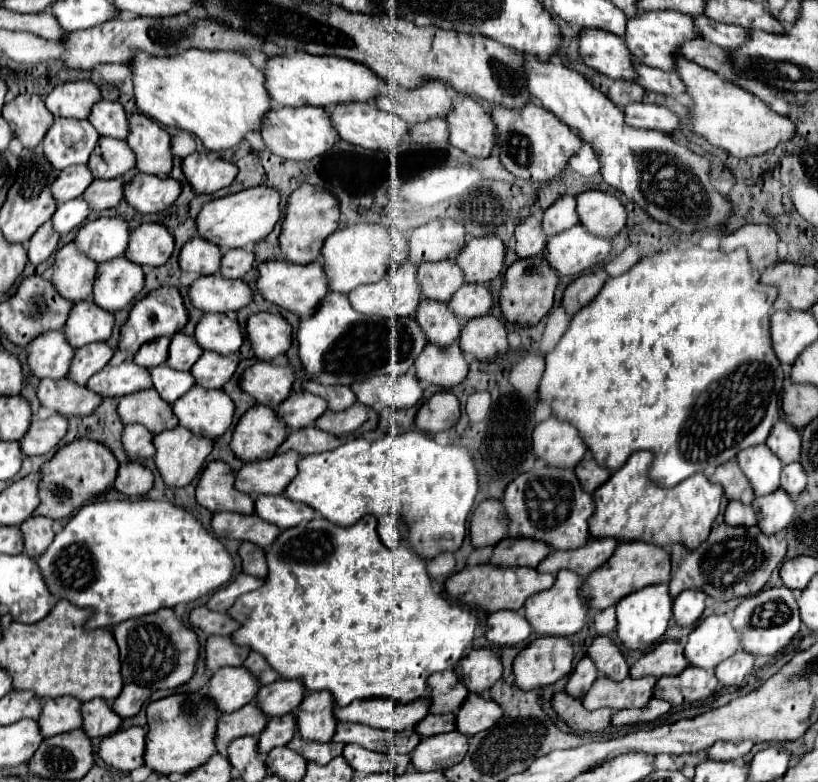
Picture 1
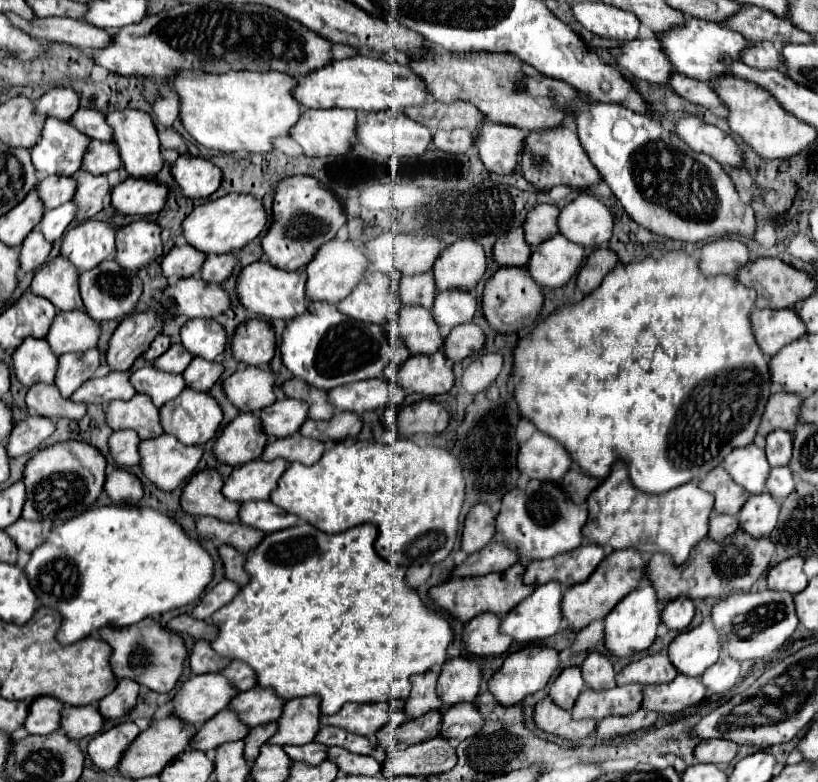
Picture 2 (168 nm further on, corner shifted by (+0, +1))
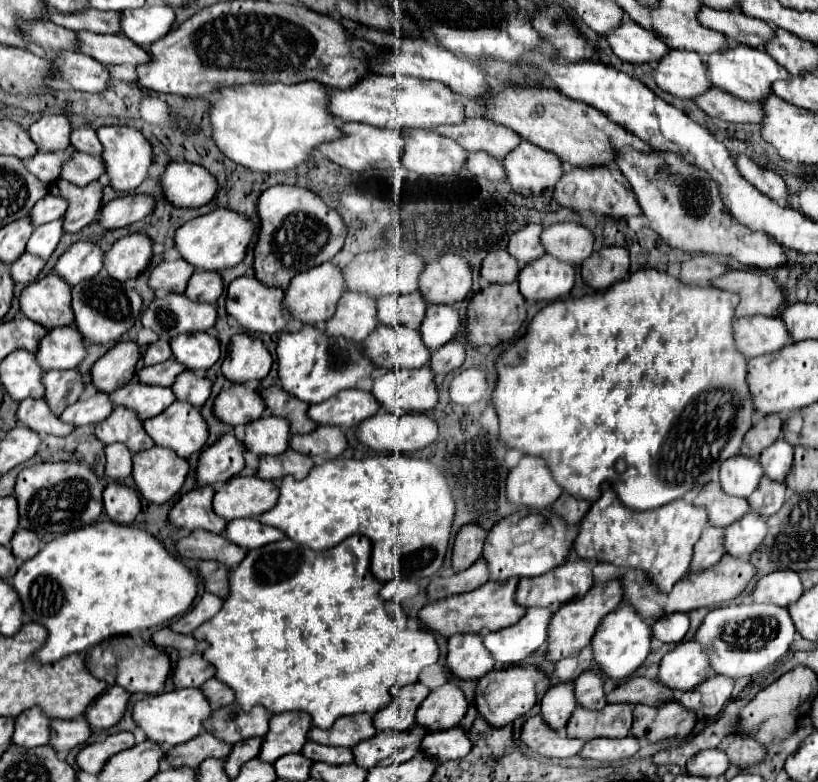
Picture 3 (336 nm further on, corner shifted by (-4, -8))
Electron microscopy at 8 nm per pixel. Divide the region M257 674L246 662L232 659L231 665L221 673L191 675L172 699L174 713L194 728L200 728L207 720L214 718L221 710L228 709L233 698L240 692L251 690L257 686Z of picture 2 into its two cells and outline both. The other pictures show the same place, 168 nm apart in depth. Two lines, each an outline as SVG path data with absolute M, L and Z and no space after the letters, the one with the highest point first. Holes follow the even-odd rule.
M232 659L231 665L221 670L223 676L227 677L236 690L245 692L258 685L257 674L246 662Z
M222 673L191 675L172 699L174 713L194 728L200 728L221 710L228 709L240 693Z

